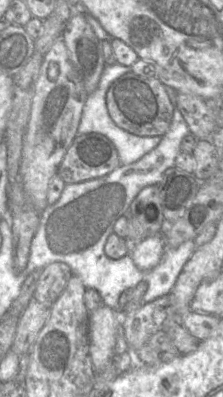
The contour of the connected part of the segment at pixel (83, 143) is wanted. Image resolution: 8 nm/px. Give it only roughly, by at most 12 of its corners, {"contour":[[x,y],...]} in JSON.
{"contour":[[77,134],[58,168],[66,184],[121,165],[110,139]]}

